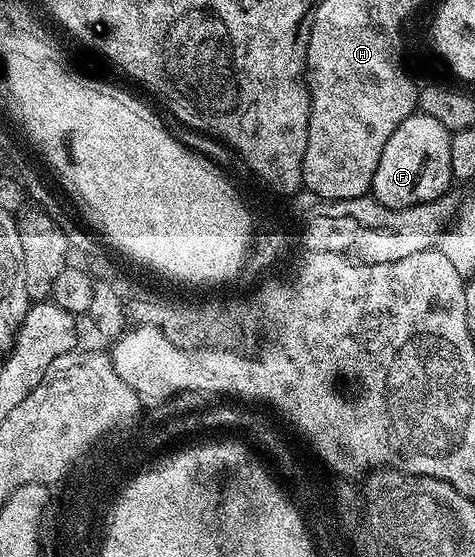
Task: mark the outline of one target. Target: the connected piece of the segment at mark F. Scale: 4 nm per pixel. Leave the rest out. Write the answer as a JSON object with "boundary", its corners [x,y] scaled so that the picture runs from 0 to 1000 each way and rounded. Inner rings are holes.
{"boundary":[[[895,205],[851,212],[800,276],[783,332],[785,357],[819,373],[857,373],[941,350],[952,332],[943,291],[947,239],[935,226],[926,226],[926,219],[918,219],[918,212]]]}

